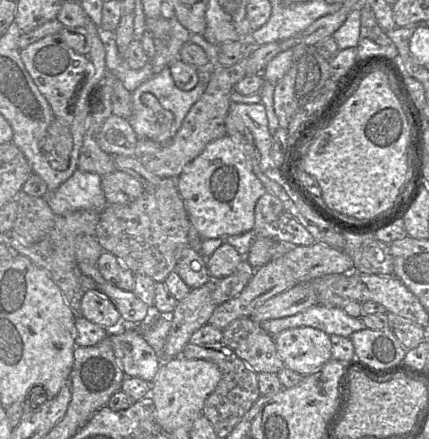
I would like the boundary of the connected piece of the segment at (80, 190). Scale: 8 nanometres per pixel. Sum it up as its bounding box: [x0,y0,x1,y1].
[45,169,108,216]

